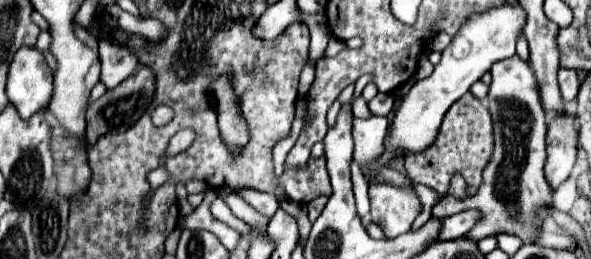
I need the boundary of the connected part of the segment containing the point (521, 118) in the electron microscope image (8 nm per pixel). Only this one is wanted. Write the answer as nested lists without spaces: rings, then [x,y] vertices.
[[[514,55],[510,59],[496,61],[490,69],[490,73],[492,73],[492,83],[490,83],[490,91],[488,91],[488,111],[490,111],[492,123],[494,123],[494,151],[492,151],[492,157],[488,159],[488,165],[484,167],[480,189],[476,191],[476,197],[464,199],[464,201],[452,196],[442,198],[432,208],[432,215],[443,218],[468,209],[478,209],[482,213],[482,217],[472,227],[468,237],[480,241],[480,239],[490,237],[490,235],[510,233],[510,235],[520,237],[524,243],[536,243],[538,223],[548,215],[548,207],[552,205],[552,187],[548,185],[548,181],[544,177],[546,113],[544,113],[540,93],[538,93],[538,85],[536,85],[536,79],[534,79],[534,73],[532,73],[532,67],[528,61]]]

